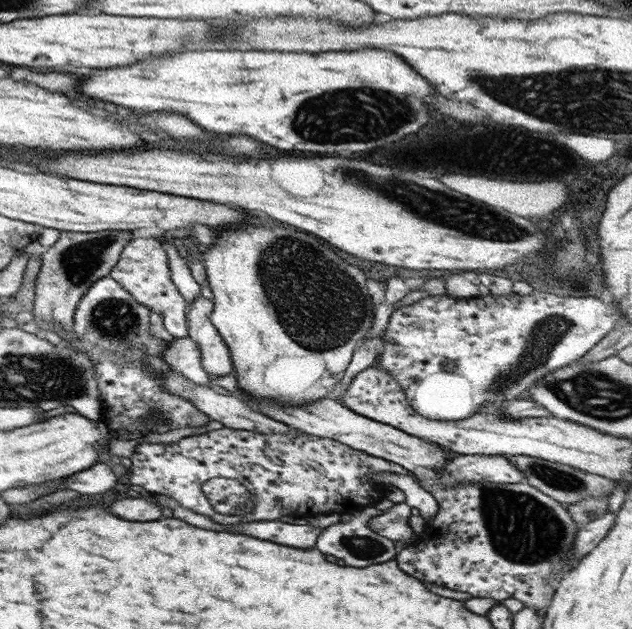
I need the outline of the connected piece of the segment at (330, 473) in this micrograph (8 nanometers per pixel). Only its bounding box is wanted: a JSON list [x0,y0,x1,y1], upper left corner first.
[129,427,408,525]

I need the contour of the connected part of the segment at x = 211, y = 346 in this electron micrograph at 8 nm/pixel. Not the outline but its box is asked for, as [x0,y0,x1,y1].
[186,296,232,377]

